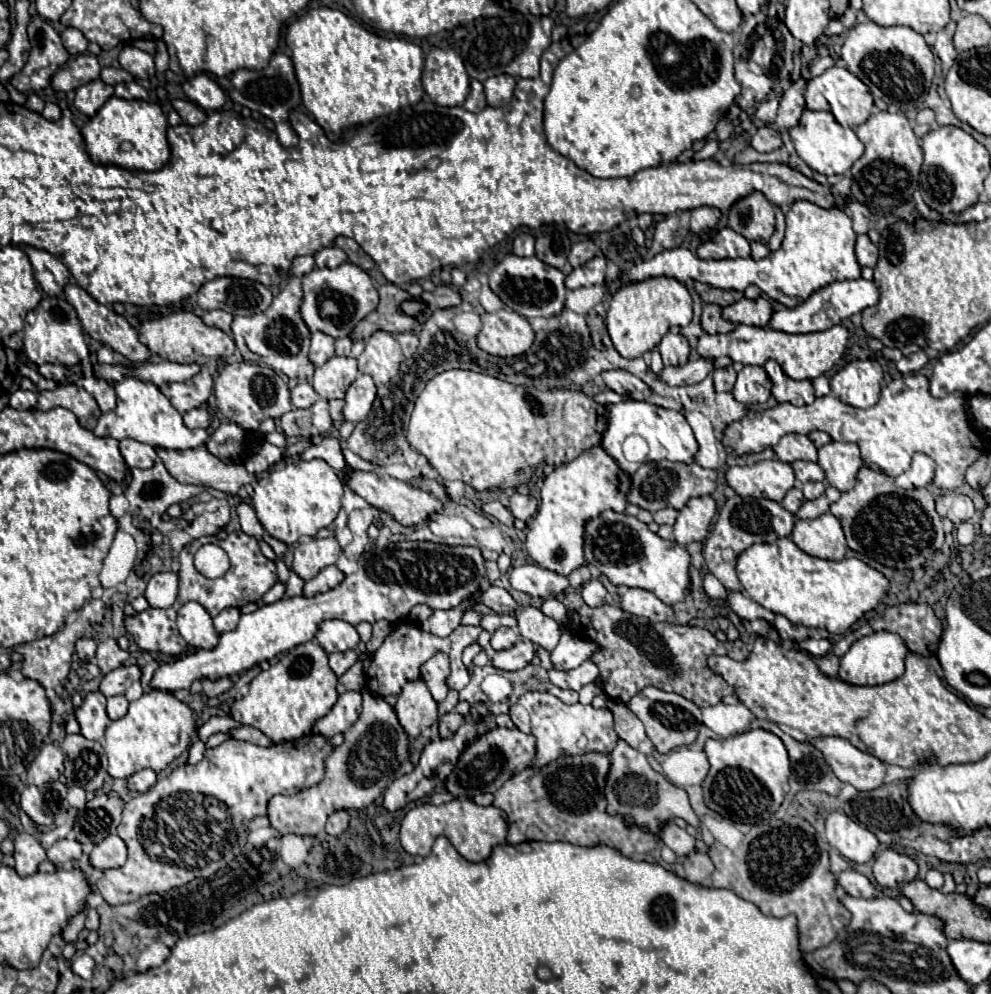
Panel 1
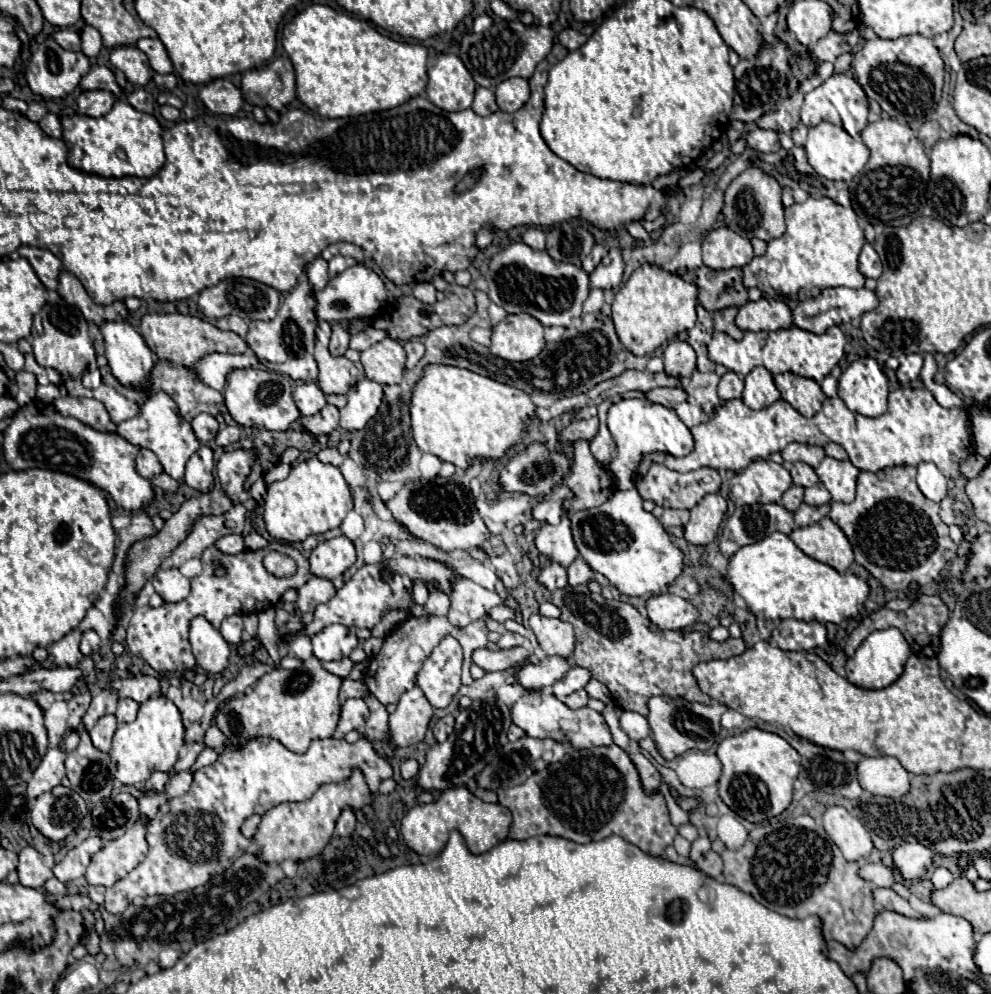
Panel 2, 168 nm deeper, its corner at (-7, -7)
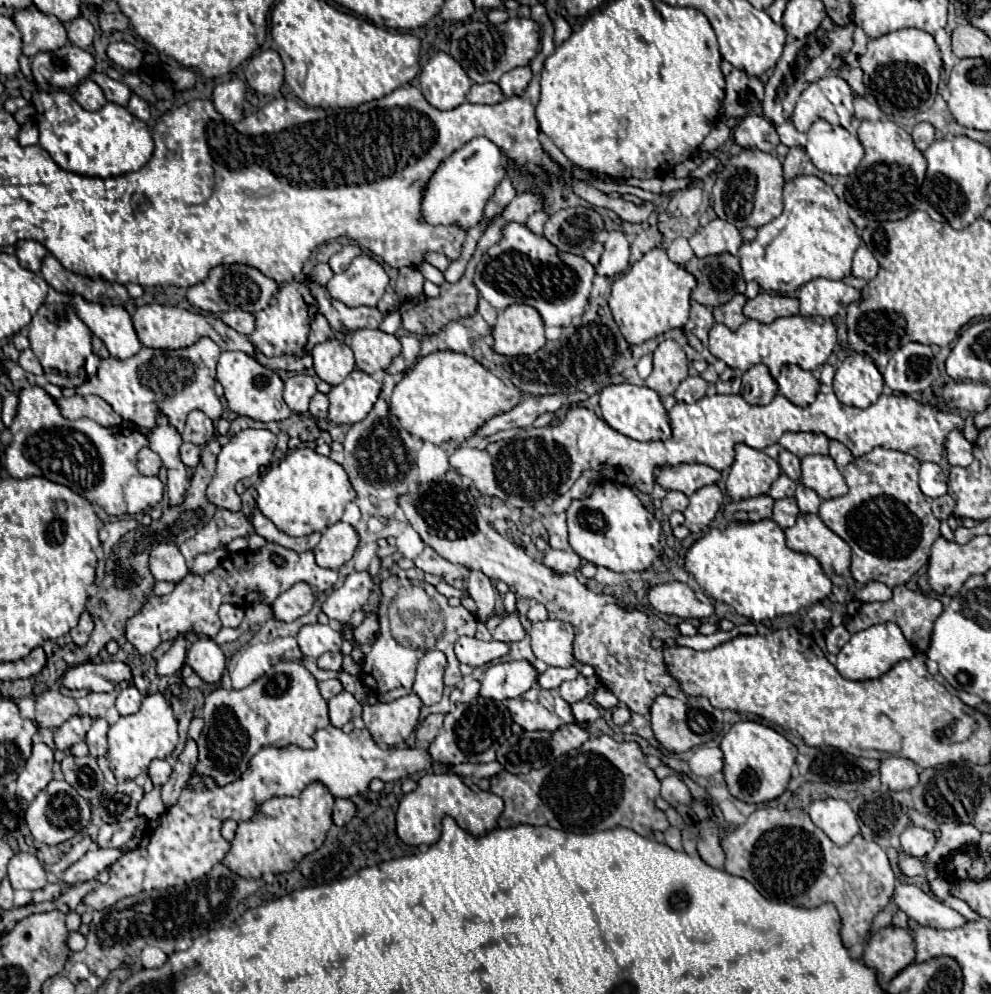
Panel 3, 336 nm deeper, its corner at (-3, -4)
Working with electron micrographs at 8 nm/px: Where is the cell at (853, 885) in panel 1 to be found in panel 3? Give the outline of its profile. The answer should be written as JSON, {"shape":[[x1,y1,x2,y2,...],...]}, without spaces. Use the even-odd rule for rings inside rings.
{"shape":[[898,885,894,891,894,901,900,911,920,925,934,929,956,929,966,925,966,919,958,911,944,905,936,897,926,895,916,885]]}

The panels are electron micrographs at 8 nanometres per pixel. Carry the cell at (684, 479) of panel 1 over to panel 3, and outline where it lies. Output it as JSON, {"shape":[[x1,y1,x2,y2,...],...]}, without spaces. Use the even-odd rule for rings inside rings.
{"shape":[[664,465,656,469,656,483,660,483,666,491,682,491,684,495,692,495,696,489,704,485,712,485,720,479,720,471,708,467,708,465]]}

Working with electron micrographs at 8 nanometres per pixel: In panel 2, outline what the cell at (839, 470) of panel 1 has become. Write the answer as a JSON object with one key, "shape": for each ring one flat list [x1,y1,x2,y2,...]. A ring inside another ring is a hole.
{"shape":[[824,458,816,468,820,482,836,502,852,502,856,496,856,478,860,470,850,460]]}

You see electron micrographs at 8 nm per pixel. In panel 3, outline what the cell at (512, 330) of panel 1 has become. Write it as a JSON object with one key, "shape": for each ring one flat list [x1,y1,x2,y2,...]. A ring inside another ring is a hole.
{"shape":[[514,303,498,313,498,323,492,331,492,337,494,337,494,351,500,355,508,355,508,357,532,355,538,349,542,349,546,343,544,323,542,323,540,313,530,305,518,305,518,303]]}

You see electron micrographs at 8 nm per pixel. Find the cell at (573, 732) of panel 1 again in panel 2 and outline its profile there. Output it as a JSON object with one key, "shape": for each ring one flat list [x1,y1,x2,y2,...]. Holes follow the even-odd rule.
{"shape":[[532,692,530,696,518,700,510,710,512,710,512,722,532,738,552,738,556,742,570,742,578,750,612,744,612,734,604,716,588,706,570,710,556,696,544,696,540,692]]}

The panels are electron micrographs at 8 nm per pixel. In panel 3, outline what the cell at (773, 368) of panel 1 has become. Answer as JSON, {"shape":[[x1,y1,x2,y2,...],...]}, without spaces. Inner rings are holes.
{"shape":[[795,364,782,367,776,382,778,392,798,407,808,407,820,393,820,381]]}

